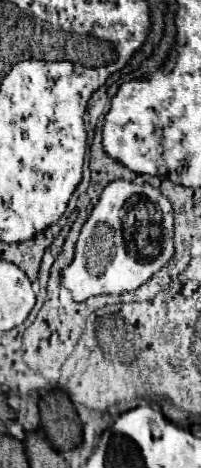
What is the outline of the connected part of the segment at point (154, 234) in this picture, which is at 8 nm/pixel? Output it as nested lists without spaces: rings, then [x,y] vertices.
[[[126,180],[110,182],[104,188],[90,218],[82,226],[82,232],[76,244],[74,262],[64,270],[62,286],[72,292],[72,298],[76,302],[82,302],[98,294],[124,294],[124,292],[136,290],[172,258],[174,254],[172,220],[174,220],[172,204],[160,190],[148,184],[134,184]]]

